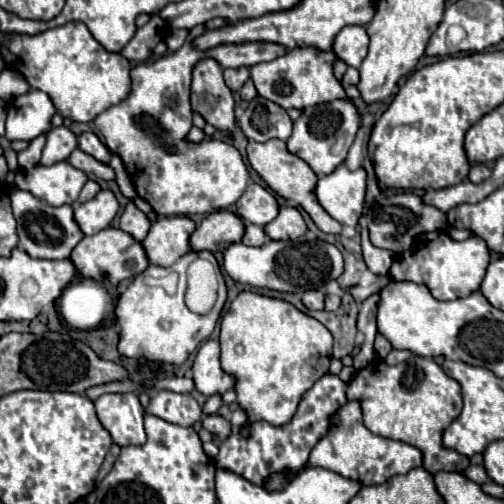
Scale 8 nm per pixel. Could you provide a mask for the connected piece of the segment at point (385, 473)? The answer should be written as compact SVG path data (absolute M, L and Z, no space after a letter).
M348 401L337 411L327 437L323 437L321 443L315 445L307 463L307 467L325 467L361 485L381 485L389 477L409 473L411 469L421 465L423 465L423 453L417 447L379 437L369 429L365 429L358 401Z

